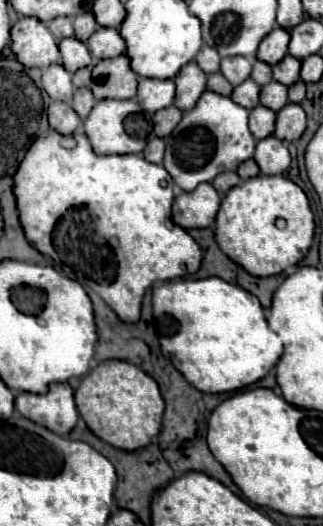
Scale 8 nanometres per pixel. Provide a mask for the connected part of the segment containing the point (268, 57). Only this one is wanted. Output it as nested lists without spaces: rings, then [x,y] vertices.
[[[276,27],[260,43],[256,57],[260,61],[266,61],[268,65],[276,65],[288,53],[288,43],[290,43],[290,33],[282,27]]]

